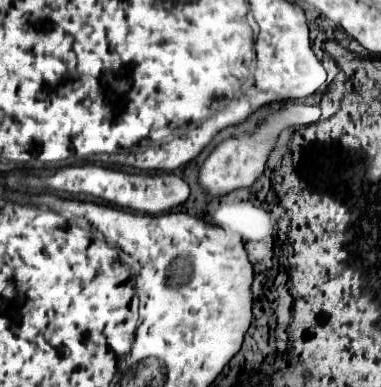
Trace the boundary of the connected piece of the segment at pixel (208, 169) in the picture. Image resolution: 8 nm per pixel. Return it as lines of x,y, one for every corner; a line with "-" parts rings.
293,104
285,110
279,110
275,112
257,132
253,134
247,134
243,138
237,138
237,136
231,136
229,140
221,142
211,154
209,158
205,160
205,164
201,166
201,172
199,172
199,184
209,190
209,194
213,196
219,196
219,194
225,194
225,192
231,192
231,190
237,190
237,188
249,188
263,172
263,166
265,166
265,160
267,160
267,154
269,150
273,148
279,132
287,126
293,126
293,124
313,124
317,122
321,116
321,110
319,106
303,106
303,104

